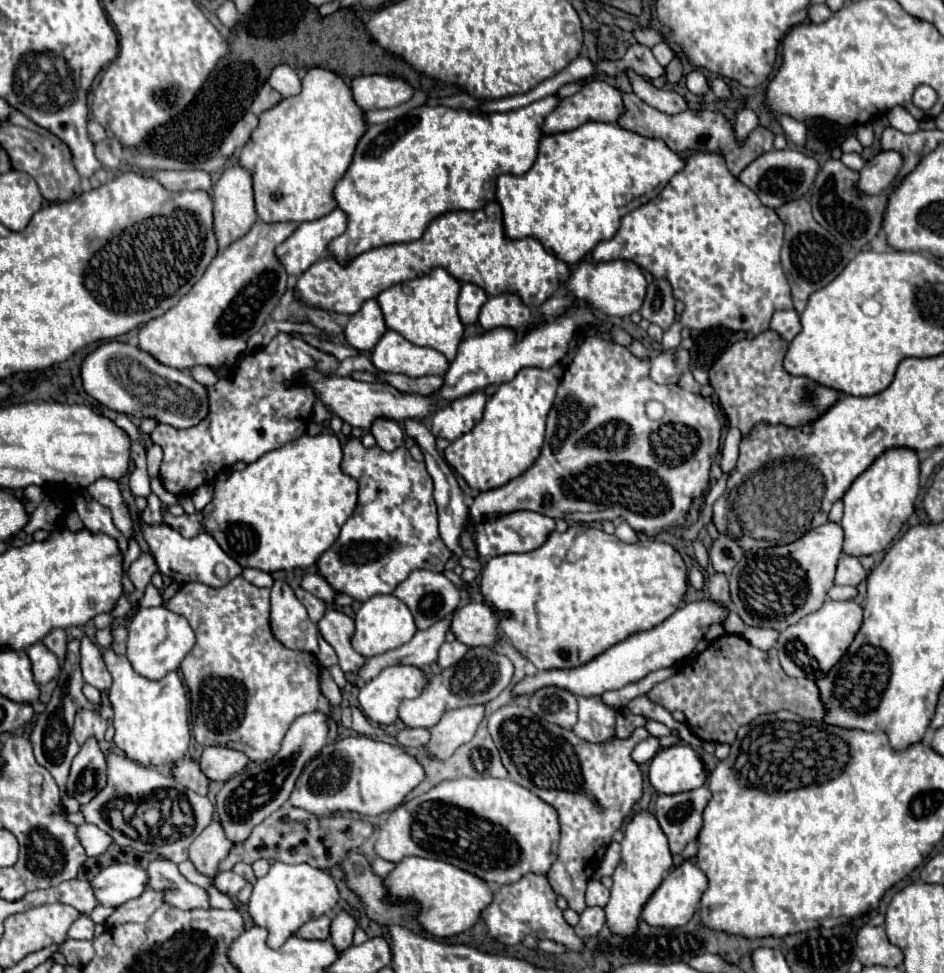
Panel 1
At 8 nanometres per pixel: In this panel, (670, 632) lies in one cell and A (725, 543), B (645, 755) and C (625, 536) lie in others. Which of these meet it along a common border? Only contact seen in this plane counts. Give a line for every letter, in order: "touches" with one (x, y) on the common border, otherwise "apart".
A: apart
B: apart
C: apart

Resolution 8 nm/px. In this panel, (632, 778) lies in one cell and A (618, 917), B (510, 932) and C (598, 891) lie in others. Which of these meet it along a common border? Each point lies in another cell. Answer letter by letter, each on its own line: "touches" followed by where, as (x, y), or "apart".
A: touches (625, 822)
B: touches (550, 886)
C: touches (585, 892)

